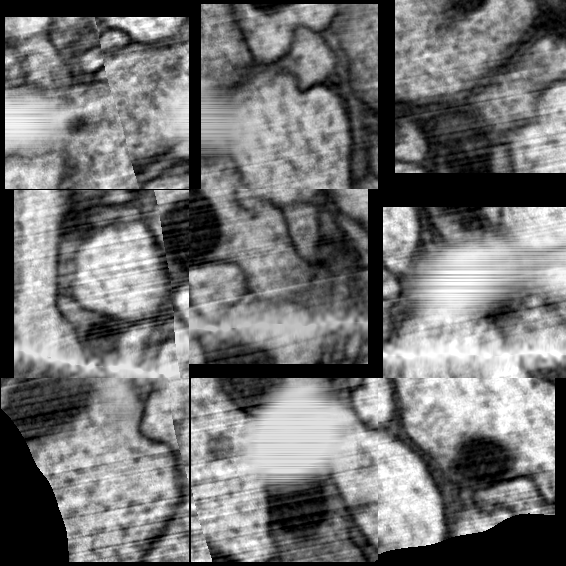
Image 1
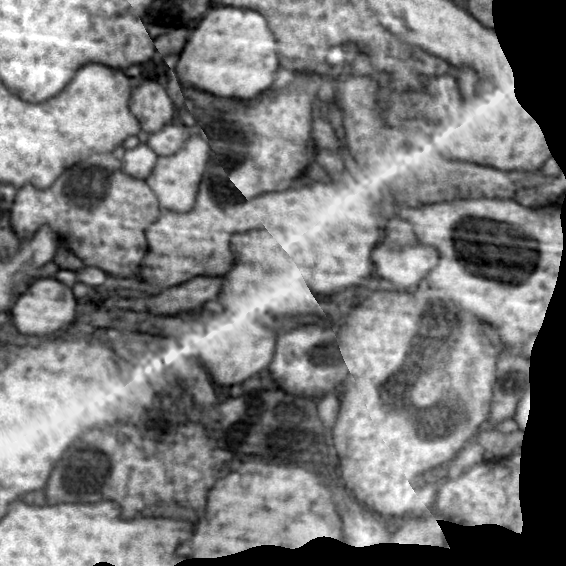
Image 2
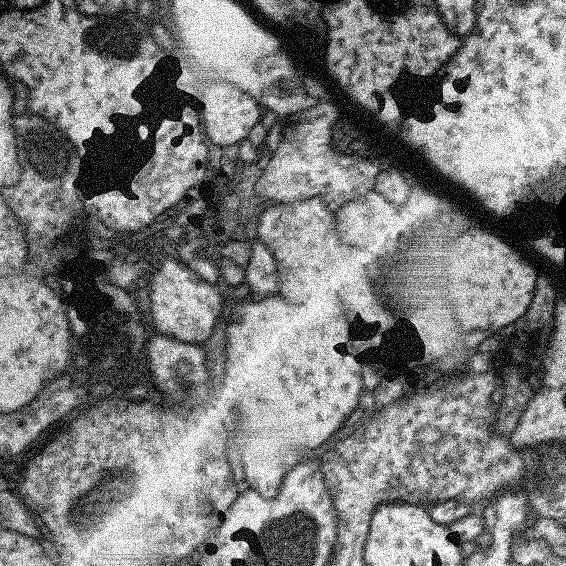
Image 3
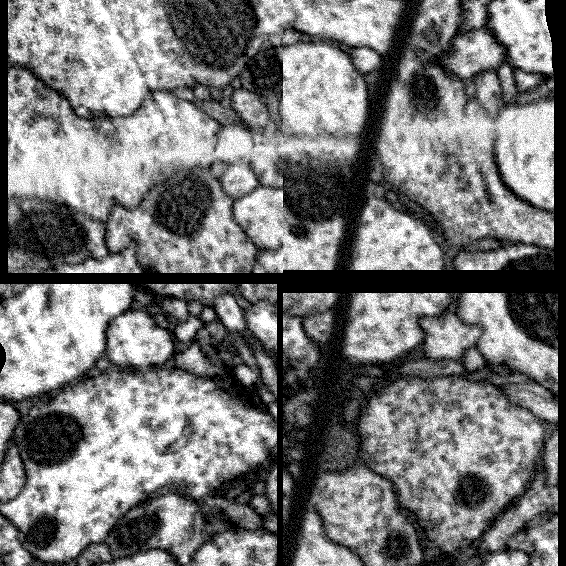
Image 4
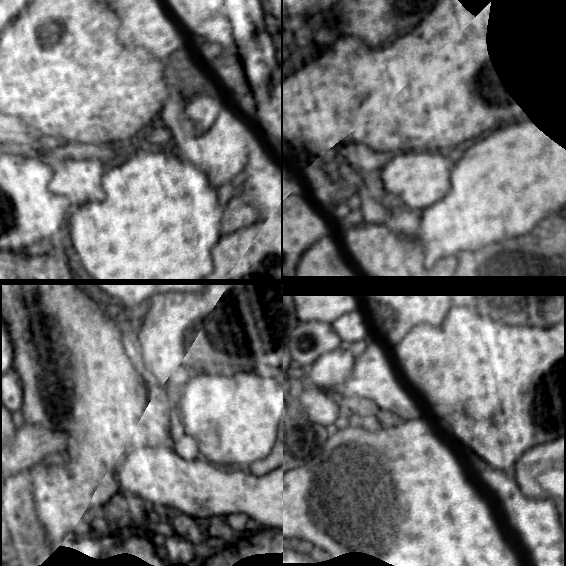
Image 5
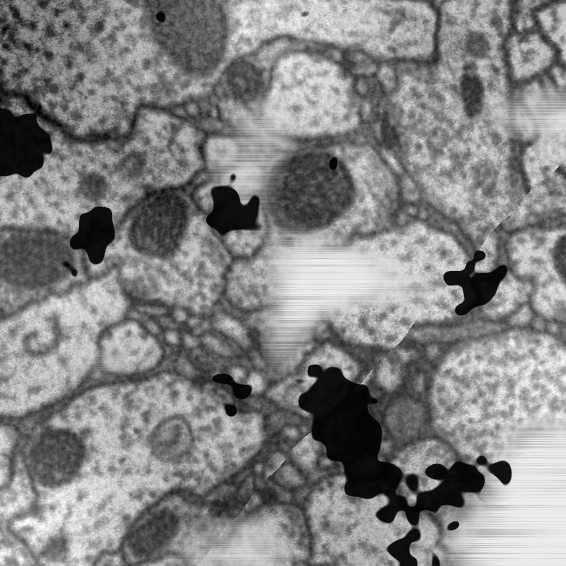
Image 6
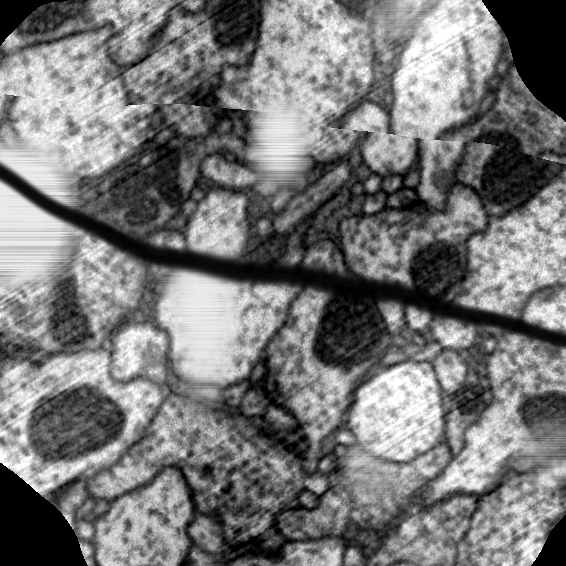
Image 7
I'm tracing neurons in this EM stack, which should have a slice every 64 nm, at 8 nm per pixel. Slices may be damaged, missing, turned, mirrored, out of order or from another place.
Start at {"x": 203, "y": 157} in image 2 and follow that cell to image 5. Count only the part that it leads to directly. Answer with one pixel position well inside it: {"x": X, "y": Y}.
{"x": 326, "y": 270}

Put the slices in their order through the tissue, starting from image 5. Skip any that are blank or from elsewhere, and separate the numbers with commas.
5, 4, 6, 1, 3, 7, 2

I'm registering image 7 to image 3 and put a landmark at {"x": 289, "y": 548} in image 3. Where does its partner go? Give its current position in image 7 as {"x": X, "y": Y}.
{"x": 84, "y": 424}

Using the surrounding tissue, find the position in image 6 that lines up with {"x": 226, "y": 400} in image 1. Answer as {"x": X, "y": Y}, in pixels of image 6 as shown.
{"x": 138, "y": 196}

